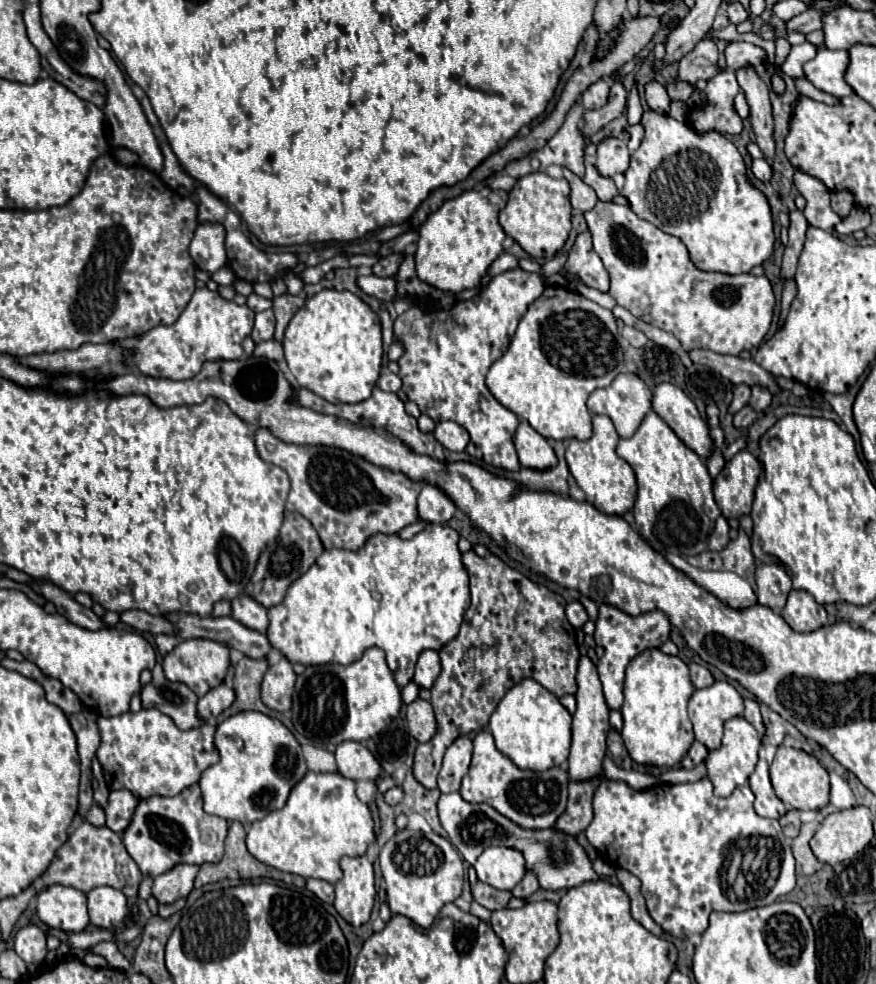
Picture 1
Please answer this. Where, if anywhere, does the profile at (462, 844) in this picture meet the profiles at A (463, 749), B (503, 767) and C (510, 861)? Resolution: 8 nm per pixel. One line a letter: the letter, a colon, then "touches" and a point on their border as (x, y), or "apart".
A: touches (450, 792)
B: touches (502, 813)
C: touches (504, 847)

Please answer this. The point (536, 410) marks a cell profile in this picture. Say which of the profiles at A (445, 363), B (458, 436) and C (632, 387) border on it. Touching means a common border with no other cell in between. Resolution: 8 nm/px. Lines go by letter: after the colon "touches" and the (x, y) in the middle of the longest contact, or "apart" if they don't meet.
A: touches (501, 356)
B: apart
C: touches (599, 388)

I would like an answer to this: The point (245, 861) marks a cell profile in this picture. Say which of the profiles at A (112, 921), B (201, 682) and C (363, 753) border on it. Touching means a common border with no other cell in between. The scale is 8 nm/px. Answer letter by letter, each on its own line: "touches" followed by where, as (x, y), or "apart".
A: apart
B: apart
C: apart

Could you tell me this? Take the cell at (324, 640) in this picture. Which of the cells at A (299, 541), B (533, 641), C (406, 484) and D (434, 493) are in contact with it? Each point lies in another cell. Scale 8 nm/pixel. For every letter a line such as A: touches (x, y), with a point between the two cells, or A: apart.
A: touches (295, 581)
B: touches (469, 604)
C: touches (364, 545)
D: touches (436, 523)

